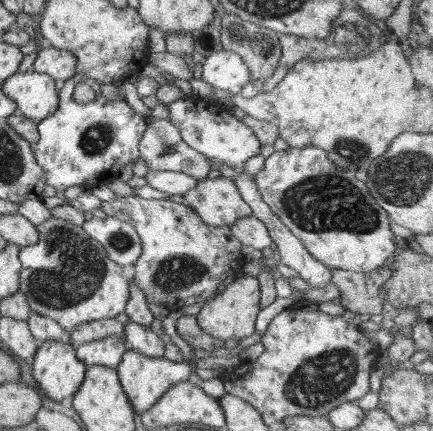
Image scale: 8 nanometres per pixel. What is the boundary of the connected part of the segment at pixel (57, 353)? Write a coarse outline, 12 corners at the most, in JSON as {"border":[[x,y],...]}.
{"border":[[46,341],[33,377],[52,400],[70,403],[87,366],[77,345]]}

